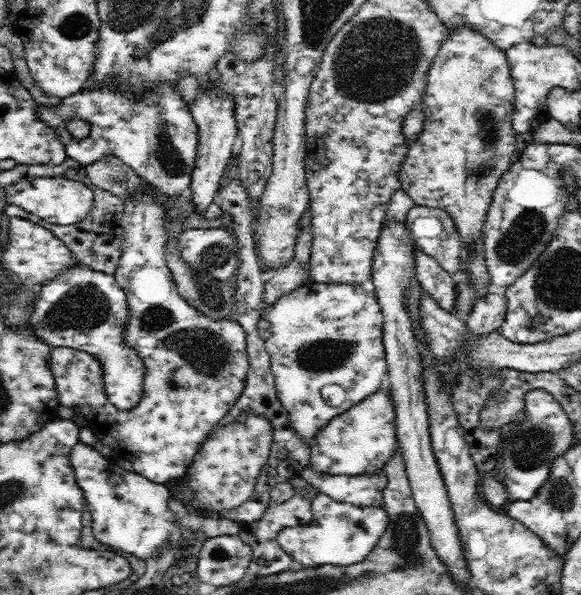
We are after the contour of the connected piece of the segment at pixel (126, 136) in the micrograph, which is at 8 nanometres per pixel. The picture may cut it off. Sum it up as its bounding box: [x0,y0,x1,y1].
[36,81,198,197]

